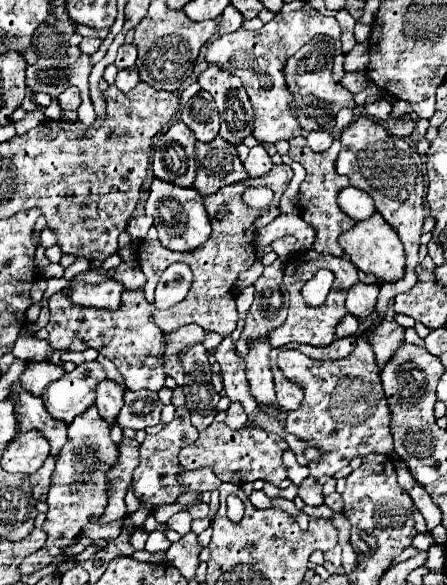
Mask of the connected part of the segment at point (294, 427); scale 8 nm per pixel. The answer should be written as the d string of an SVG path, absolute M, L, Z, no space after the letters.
M357 338L355 350L341 360L311 360L299 350L283 350L277 356L277 366L289 380L295 380L305 390L301 406L287 412L287 432L321 452L317 460L307 464L309 476L297 486L305 504L319 506L323 504L321 486L349 464L353 456L371 452L393 454L393 436L389 432L391 414L381 388L379 366L367 338Z

